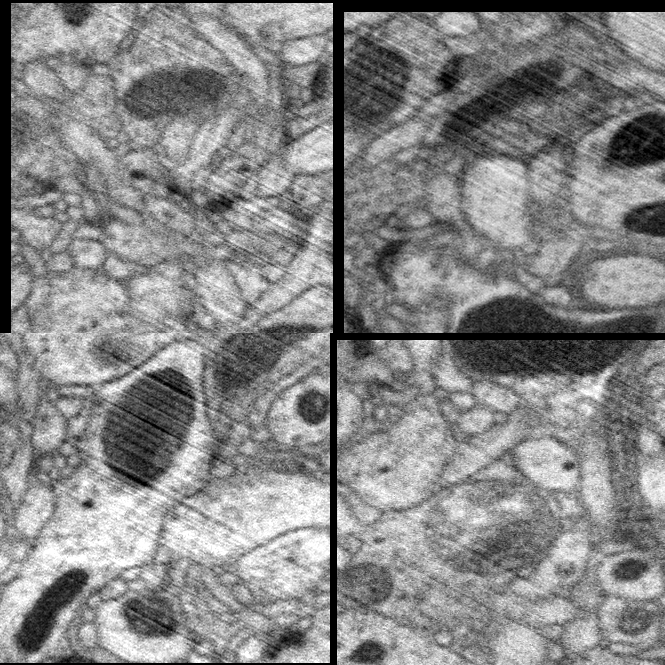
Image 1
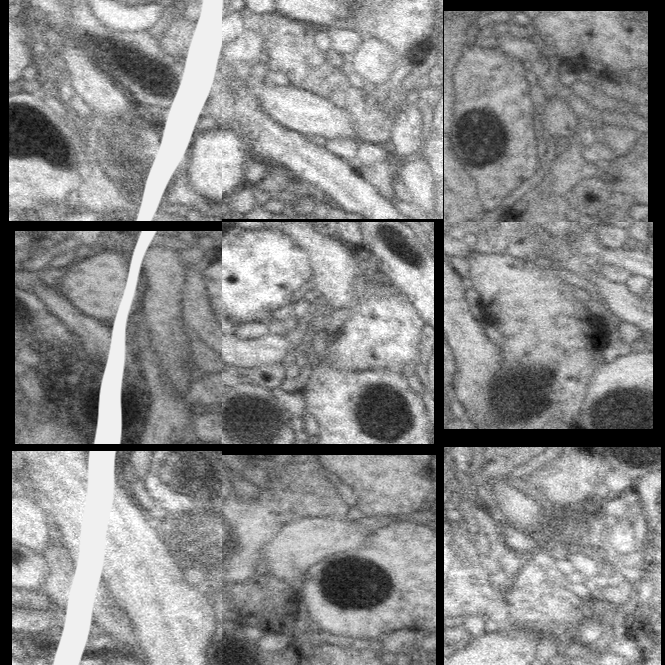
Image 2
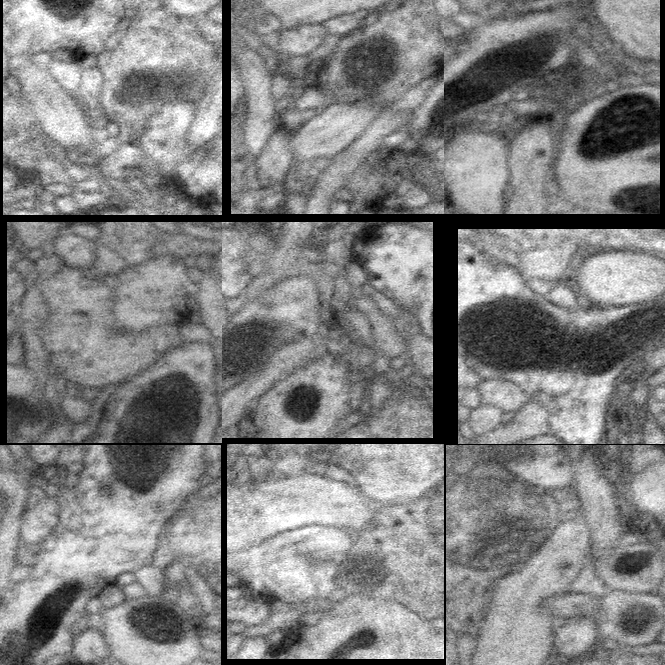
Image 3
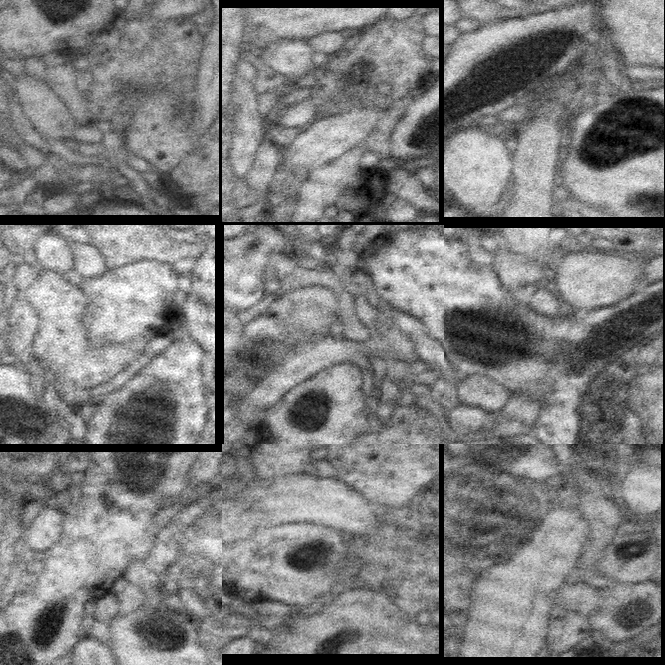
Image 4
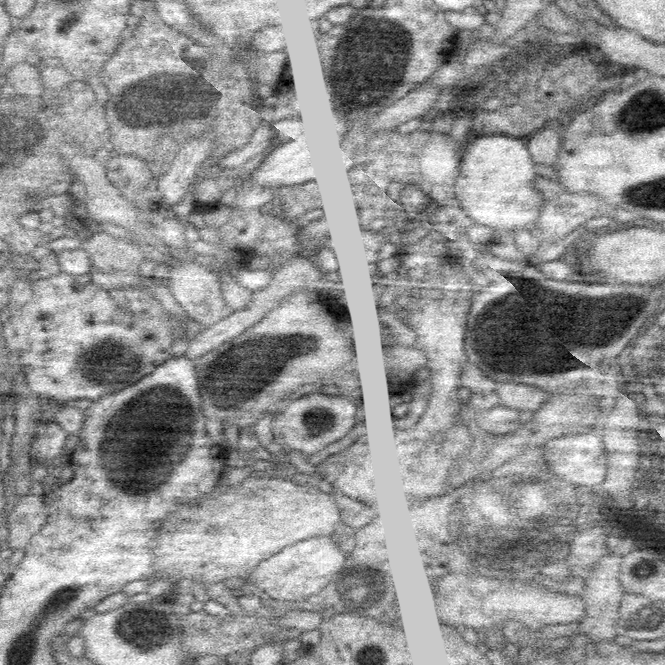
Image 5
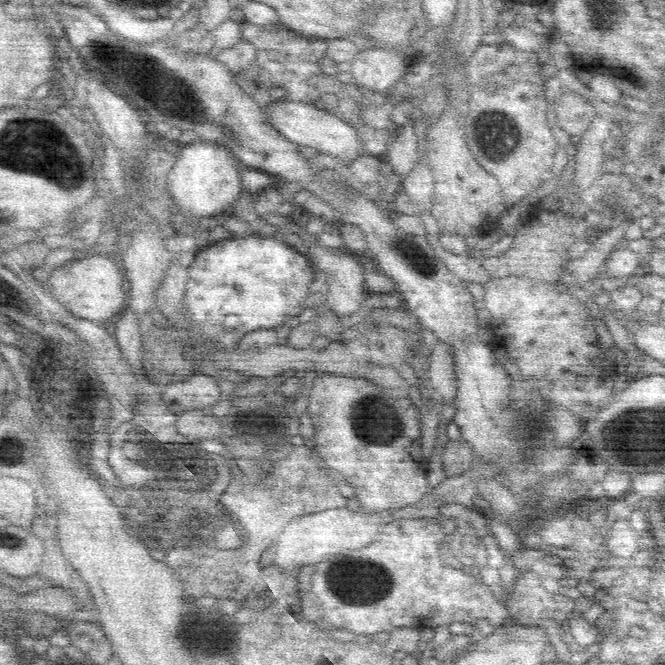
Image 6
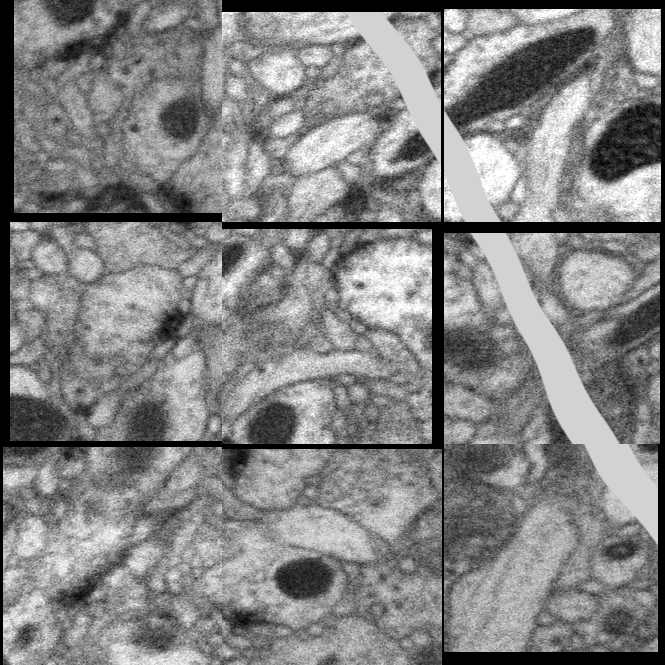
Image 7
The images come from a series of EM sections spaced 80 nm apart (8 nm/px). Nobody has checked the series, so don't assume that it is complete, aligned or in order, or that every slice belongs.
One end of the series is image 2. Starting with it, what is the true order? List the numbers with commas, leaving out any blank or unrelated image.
2, 6, 7, 4, 3, 1, 5

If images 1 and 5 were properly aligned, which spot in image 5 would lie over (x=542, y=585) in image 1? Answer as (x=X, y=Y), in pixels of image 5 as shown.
(x=561, y=583)

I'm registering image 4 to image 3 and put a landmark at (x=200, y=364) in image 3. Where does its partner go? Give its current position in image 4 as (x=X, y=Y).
(x=185, y=366)

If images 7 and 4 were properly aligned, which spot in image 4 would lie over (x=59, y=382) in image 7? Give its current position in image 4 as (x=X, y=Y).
(x=52, y=381)

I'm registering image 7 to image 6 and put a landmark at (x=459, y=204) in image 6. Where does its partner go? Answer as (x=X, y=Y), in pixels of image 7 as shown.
(x=215, y=189)

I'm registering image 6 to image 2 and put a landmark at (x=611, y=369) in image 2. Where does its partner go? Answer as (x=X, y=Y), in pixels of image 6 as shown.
(x=622, y=394)

